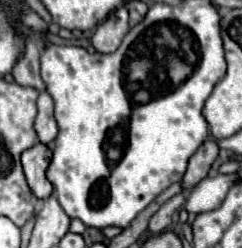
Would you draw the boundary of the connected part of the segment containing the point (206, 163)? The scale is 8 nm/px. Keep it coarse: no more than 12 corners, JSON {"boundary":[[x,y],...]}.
{"boundary":[[204,142],[188,162],[182,188],[196,188],[218,156],[216,142]]}

